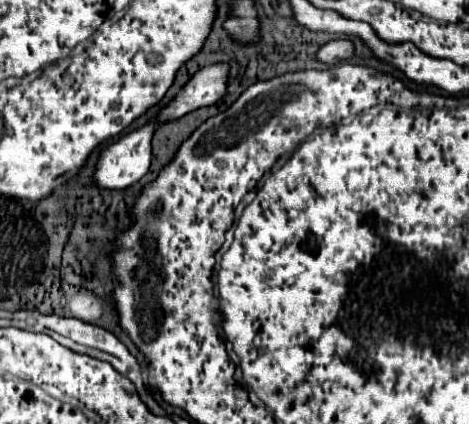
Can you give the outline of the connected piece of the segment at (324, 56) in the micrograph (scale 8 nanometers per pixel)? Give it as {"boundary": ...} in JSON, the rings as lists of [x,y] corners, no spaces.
{"boundary":[[[332,40],[332,42],[324,44],[324,46],[316,52],[316,60],[334,66],[334,64],[338,64],[338,62],[350,58],[350,56],[352,56],[352,50],[354,50],[354,46],[352,46],[350,40]]]}

